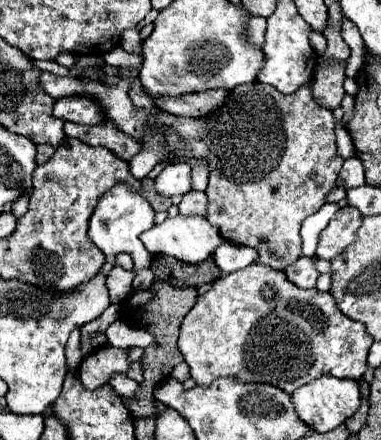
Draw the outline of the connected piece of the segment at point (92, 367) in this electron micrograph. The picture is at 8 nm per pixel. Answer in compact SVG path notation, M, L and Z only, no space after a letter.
M100 346L90 352L90 360L82 360L78 374L86 390L102 388L110 382L114 374L128 374L132 362L128 360L128 350L114 346Z

